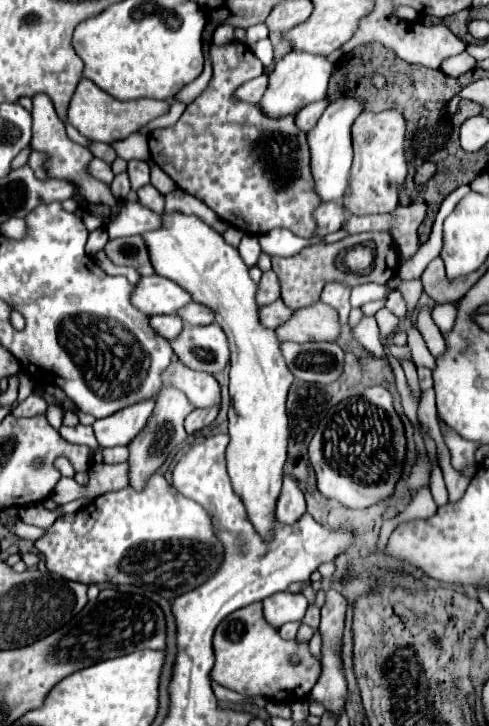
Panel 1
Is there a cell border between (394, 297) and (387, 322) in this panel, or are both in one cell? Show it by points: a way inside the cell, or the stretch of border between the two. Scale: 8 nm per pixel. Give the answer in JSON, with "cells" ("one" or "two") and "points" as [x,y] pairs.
{"cells":"two","points":[[386,306],[397,318],[399,318],[401,322]]}

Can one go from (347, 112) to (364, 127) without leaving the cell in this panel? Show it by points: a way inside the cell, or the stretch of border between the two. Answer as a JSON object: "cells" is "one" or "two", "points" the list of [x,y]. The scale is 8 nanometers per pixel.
{"cells":"two","points":[[340,203],[347,193],[351,178],[351,166],[353,166],[351,128],[355,123],[356,117],[363,113],[363,111]]}

